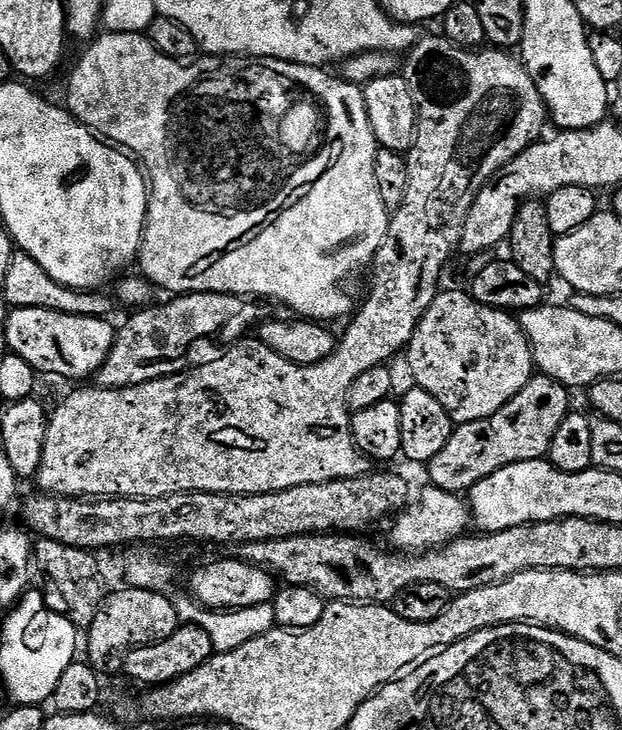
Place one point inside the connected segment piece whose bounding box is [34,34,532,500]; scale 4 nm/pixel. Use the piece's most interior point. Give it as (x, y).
(250, 422)

